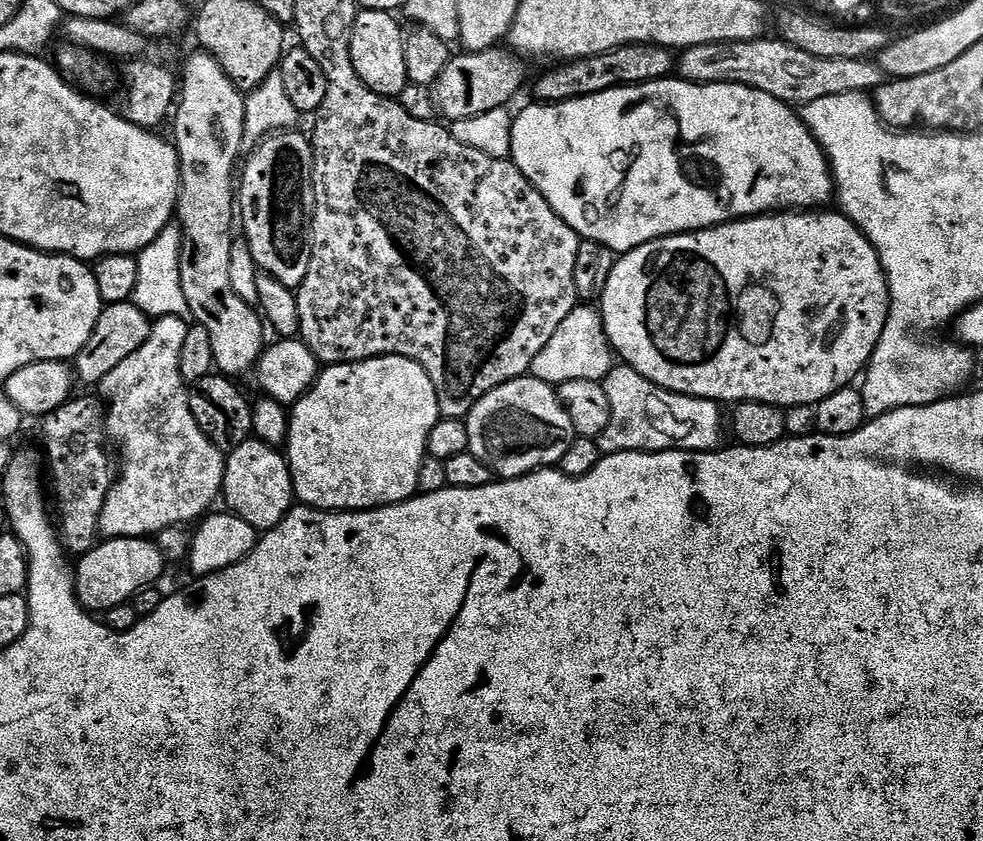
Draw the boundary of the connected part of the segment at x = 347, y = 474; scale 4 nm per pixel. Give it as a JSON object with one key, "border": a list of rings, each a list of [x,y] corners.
{"border":[[[375,356],[372,360],[359,360],[357,364],[334,364],[325,367],[316,377],[311,390],[295,404],[291,405],[288,417],[288,439],[286,441],[286,459],[292,475],[292,491],[301,505],[319,508],[326,512],[359,512],[370,508],[385,508],[388,504],[403,504],[411,500],[418,492],[418,470],[422,466],[428,451],[430,430],[441,419],[438,406],[438,394],[430,374],[410,358],[401,356]]]}

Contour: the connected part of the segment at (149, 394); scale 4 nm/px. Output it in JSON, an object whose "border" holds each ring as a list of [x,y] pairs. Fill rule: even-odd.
{"border":[[[159,317],[159,319],[153,323],[150,338],[146,338],[146,342],[143,346],[138,350],[134,350],[134,354],[130,354],[130,358],[126,358],[126,362],[120,363],[119,366],[114,366],[114,370],[110,370],[110,374],[106,374],[106,378],[101,380],[98,385],[98,391],[101,392],[99,395],[106,401],[106,436],[111,443],[113,440],[113,442],[120,447],[121,457],[119,456],[119,459],[122,461],[122,475],[110,489],[107,498],[105,498],[105,504],[102,506],[99,531],[101,537],[109,540],[117,540],[118,538],[126,538],[127,536],[152,538],[168,528],[188,526],[191,520],[193,520],[193,522],[199,521],[201,517],[213,507],[211,504],[214,503],[215,500],[218,500],[218,497],[221,495],[224,486],[225,453],[221,452],[218,446],[214,446],[210,442],[210,438],[206,438],[206,434],[202,434],[198,422],[194,422],[194,414],[190,410],[190,402],[188,401],[189,385],[184,383],[184,379],[180,373],[182,342],[186,342],[186,334],[188,333],[189,327],[189,321],[185,319],[185,317]]]}

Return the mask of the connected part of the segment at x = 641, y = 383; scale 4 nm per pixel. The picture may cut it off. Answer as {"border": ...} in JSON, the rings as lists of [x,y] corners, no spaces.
{"border":[[[627,366],[612,367],[602,383],[610,402],[610,426],[595,437],[601,453],[711,452],[721,447],[721,405],[717,401],[671,392]]]}

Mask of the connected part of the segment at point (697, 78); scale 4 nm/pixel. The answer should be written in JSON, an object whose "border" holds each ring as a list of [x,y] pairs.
{"border":[[[779,38],[722,42],[685,48],[678,56],[678,76],[692,84],[741,84],[762,90],[789,106],[803,106],[834,94],[871,93],[885,83],[879,63],[865,58],[814,58]]]}

